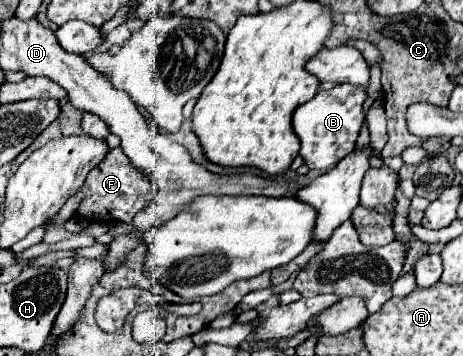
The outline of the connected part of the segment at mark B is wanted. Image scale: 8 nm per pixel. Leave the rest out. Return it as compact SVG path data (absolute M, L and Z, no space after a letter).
M345 83L335 85L329 91L319 89L319 93L311 101L297 107L297 111L293 113L293 131L301 143L299 155L305 159L309 169L329 169L355 149L359 129L365 119L363 113L365 99L367 91L363 87Z

